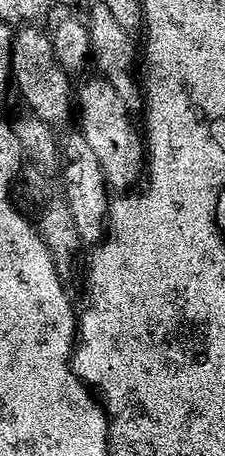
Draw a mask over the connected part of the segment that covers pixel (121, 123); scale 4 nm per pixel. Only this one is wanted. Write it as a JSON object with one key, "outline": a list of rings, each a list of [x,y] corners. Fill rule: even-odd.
{"outline":[[[92,75],[83,86],[77,89],[78,132],[83,133],[90,149],[94,150],[108,186],[115,191],[127,191],[145,173],[145,141],[140,130],[131,122],[132,114],[121,103],[121,95],[103,77]],[[79,101],[79,105],[78,105]],[[79,107],[79,109],[78,109]],[[115,188],[115,189],[114,189]]]}

